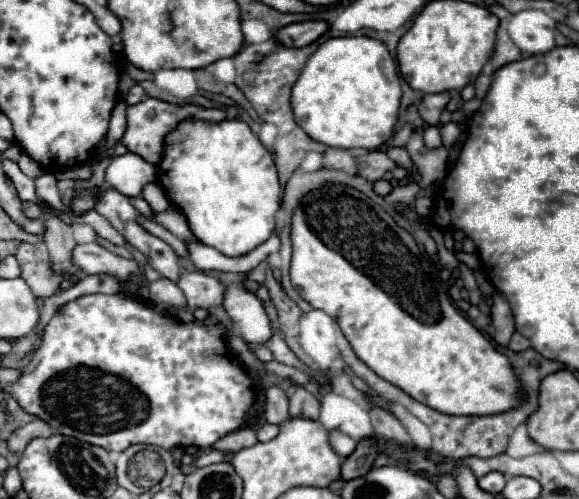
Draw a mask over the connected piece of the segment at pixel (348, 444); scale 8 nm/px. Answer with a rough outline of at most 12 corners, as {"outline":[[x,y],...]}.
{"outline":[[339,430],[329,432],[329,444],[341,458],[355,450],[357,442]]}

